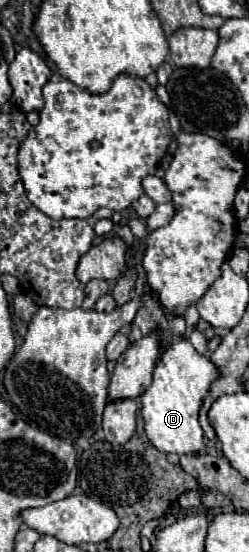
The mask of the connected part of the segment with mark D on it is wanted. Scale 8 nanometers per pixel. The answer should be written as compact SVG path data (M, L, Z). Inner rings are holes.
M172 338L154 370L152 384L140 394L140 416L150 444L162 452L194 454L204 450L204 434L198 424L198 408L210 382L214 380L214 366L210 360L194 350L188 338Z

